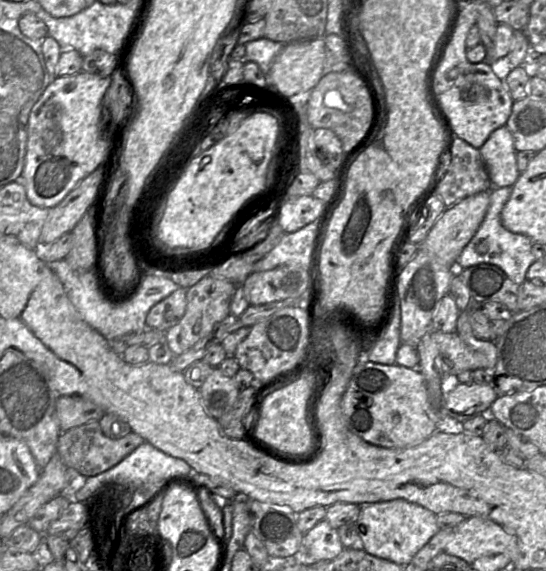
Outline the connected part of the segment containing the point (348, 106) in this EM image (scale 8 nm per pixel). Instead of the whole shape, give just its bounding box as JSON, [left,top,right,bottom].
[307,69,371,151]

